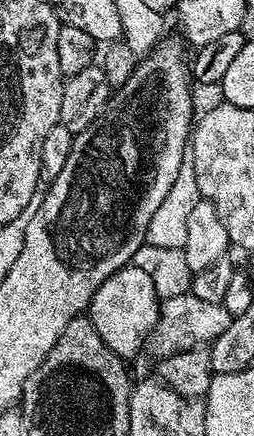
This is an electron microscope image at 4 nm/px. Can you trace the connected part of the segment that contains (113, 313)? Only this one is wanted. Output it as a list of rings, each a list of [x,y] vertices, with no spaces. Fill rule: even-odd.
[[[133,264],[126,265],[114,272],[94,292],[90,317],[94,328],[98,328],[98,336],[106,340],[106,344],[122,359],[131,360],[136,353],[145,349],[148,333],[160,315],[161,299],[157,297],[150,276]]]

